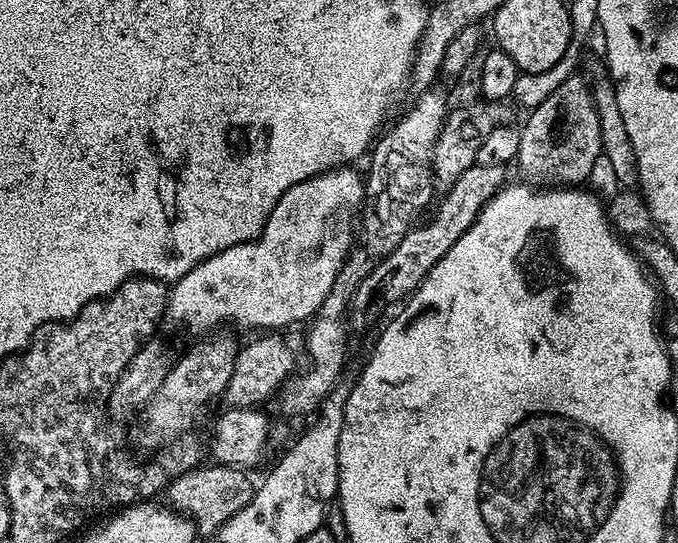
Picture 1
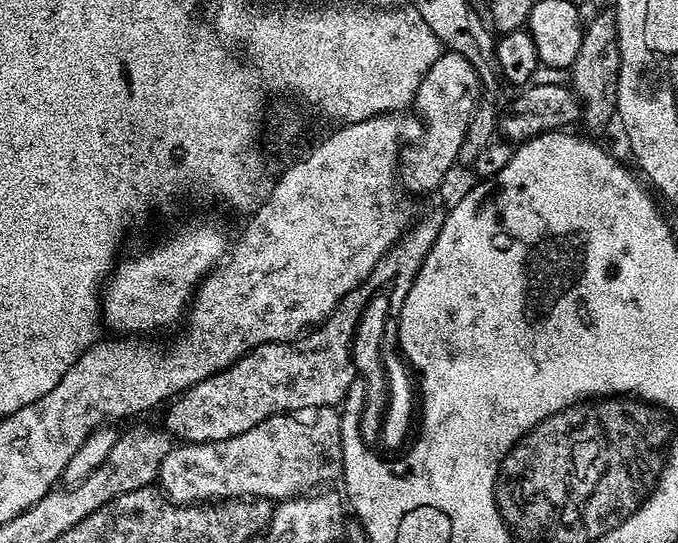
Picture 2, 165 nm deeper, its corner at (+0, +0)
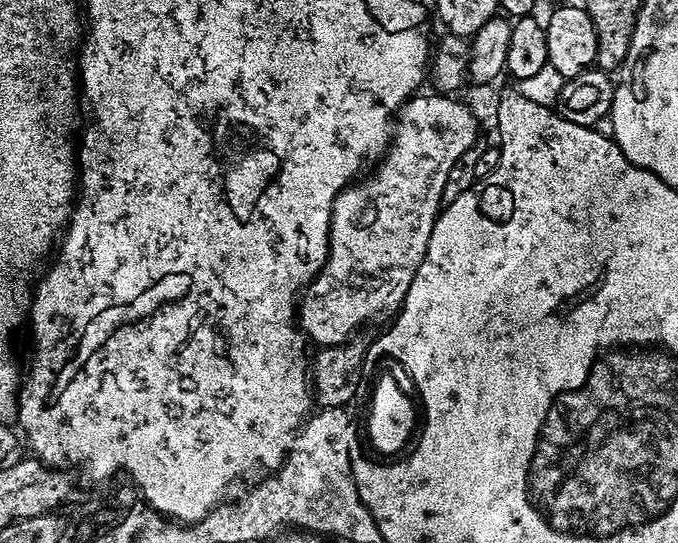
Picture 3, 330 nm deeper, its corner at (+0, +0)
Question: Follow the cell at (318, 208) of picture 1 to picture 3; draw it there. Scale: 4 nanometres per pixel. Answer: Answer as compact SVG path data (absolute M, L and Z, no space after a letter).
M448 94L424 95L413 95L400 109L392 143L375 165L376 173L373 176L365 175L359 182L350 184L334 202L328 263L308 286L298 304L300 331L320 348L339 348L352 340L367 320L375 316L392 318L399 312L410 290L410 282L414 282L418 266L422 266L424 261L436 217L442 211L450 170L458 158L478 141L476 116L462 101L456 100L460 98Z

